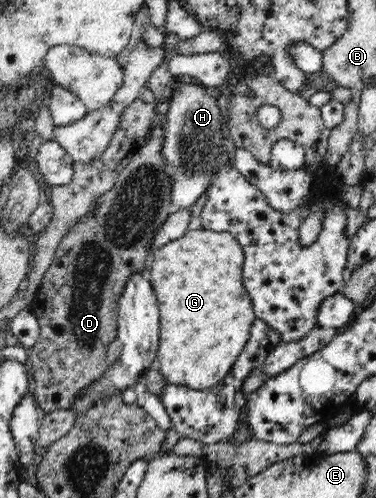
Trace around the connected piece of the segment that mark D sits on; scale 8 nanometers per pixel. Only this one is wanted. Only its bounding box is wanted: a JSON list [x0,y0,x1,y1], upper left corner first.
[28,136,172,414]

